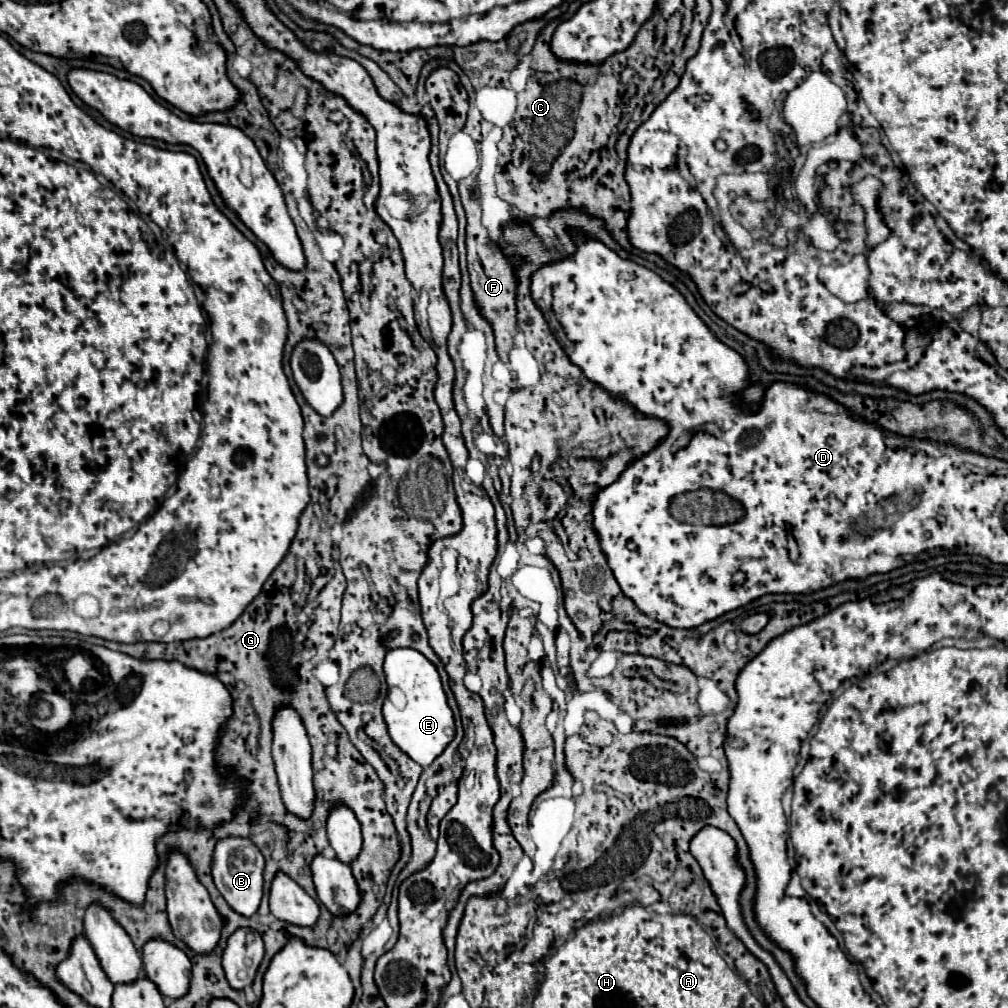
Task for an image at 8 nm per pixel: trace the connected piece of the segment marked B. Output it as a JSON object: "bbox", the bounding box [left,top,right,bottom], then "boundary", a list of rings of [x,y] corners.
{"bbox":[211,837,265,915],"boundary":[[[225,837],[219,839],[213,851],[213,865],[211,875],[215,881],[215,887],[225,897],[225,901],[241,915],[253,915],[259,907],[261,895],[263,895],[263,867],[265,859],[261,851],[255,847],[255,843],[247,837]]]}

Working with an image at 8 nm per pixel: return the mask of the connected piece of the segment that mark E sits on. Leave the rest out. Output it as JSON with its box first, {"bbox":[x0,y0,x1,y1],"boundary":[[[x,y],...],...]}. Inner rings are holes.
{"bbox":[383,649,455,767],"boundary":[[[415,649],[387,651],[383,671],[385,671],[385,681],[387,681],[383,717],[387,723],[389,737],[415,763],[419,763],[421,767],[427,767],[445,749],[445,745],[455,737],[453,711],[447,705],[447,697],[441,687],[439,673],[435,665],[429,663]]]}

